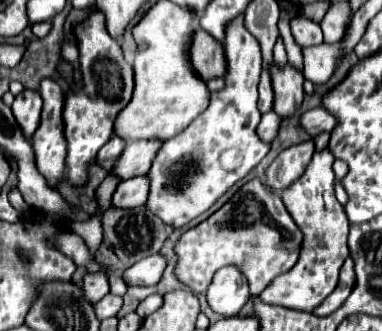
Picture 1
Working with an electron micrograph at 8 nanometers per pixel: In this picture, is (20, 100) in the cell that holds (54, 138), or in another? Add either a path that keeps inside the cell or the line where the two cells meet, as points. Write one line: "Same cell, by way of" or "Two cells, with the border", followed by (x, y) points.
Two cells, with the border (31, 139), (34, 135), (34, 132), (38, 129), (41, 120), (43, 100), (42, 95), (39, 93), (39, 91)

